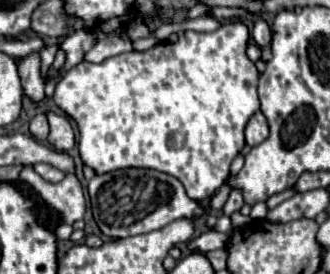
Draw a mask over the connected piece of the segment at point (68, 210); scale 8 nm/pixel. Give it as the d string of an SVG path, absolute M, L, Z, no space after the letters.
M23 168L21 180L29 184L39 196L43 196L43 202L49 204L55 212L61 214L65 224L73 224L75 220L81 220L85 214L85 196L83 188L77 180L77 176L67 174L65 180L51 184L39 178L33 168Z

